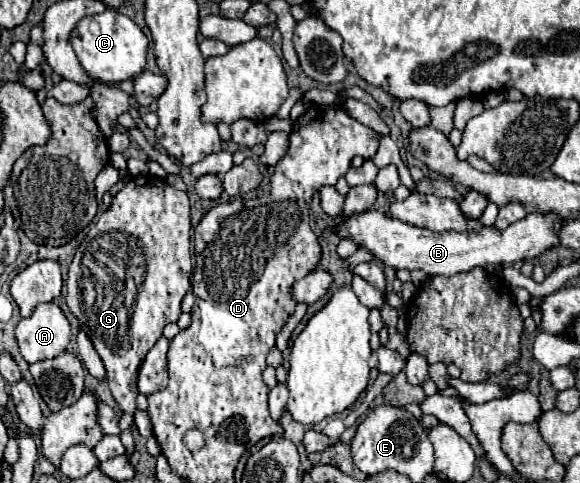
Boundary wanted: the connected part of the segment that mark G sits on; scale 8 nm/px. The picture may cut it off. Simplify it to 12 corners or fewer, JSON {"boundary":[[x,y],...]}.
{"boundary":[[132,177],[68,271],[130,427],[190,291],[190,203]]}

